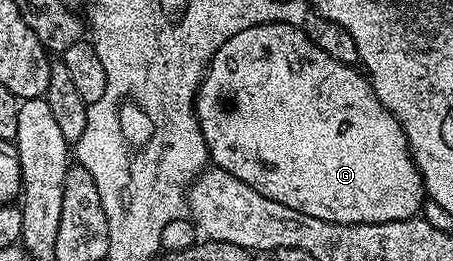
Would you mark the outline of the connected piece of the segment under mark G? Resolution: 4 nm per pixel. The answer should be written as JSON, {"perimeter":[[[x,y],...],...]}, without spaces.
{"perimeter":[[[272,20],[260,26],[245,28],[245,32],[237,32],[237,36],[225,40],[225,44],[221,44],[219,51],[212,56],[203,83],[199,85],[199,93],[195,95],[195,114],[199,117],[199,131],[205,136],[210,161],[225,172],[237,176],[237,180],[249,184],[249,188],[261,192],[261,196],[277,200],[277,204],[285,204],[285,208],[297,208],[297,212],[305,212],[305,216],[317,216],[317,220],[344,222],[350,226],[400,222],[414,218],[422,211],[419,209],[425,203],[423,177],[411,158],[401,124],[380,106],[370,81],[355,66],[341,64],[341,60],[333,60],[333,56],[321,52],[321,48],[310,42],[306,32],[298,25],[290,26],[287,22]]]}

